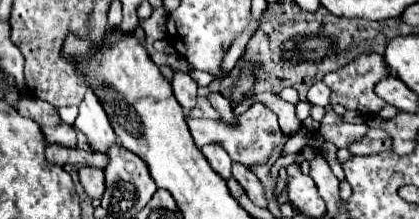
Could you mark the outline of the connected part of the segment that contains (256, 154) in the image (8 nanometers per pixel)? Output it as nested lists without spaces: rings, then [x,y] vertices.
[[[253,104],[247,112],[243,112],[237,118],[235,124],[223,124],[223,120],[193,120],[193,118],[187,118],[187,124],[189,124],[191,136],[197,144],[197,148],[201,148],[205,144],[223,144],[223,148],[231,156],[231,160],[239,162],[243,166],[267,164],[273,150],[285,142],[285,134],[281,132],[281,128],[277,124],[277,114],[271,112],[263,104]]]

